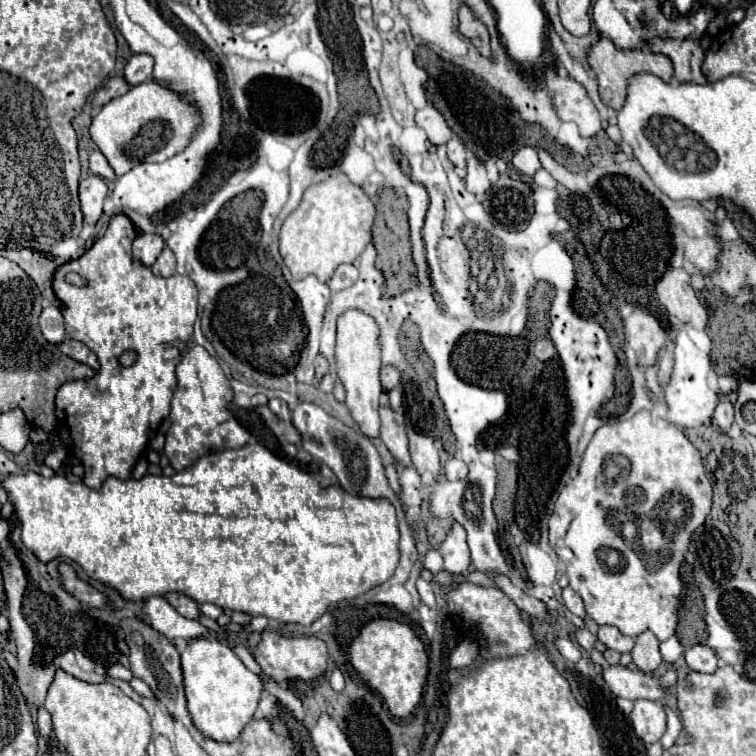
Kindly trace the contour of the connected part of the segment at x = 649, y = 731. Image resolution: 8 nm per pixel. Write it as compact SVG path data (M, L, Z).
M635 700L635 708L631 712L631 722L637 736L645 742L657 742L667 730L665 710L659 702L653 700Z

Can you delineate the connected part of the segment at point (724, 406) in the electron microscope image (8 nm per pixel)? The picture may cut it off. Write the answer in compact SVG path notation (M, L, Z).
M719 400L719 406L715 410L715 420L717 420L721 432L729 434L731 424L733 424L733 404L725 402L725 400Z

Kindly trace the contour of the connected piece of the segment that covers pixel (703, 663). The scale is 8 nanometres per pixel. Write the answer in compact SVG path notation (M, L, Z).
M695 644L685 650L685 662L695 672L715 672L717 670L717 656L705 644Z

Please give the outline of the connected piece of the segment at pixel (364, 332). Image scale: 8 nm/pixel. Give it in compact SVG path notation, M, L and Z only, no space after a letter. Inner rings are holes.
M349 310L339 318L337 324L337 374L339 380L345 388L347 394L347 408L353 416L353 420L359 424L359 430L367 438L377 438L379 436L379 396L381 396L381 382L379 382L379 368L381 368L381 348L379 348L379 328L377 322L359 312L359 310Z

